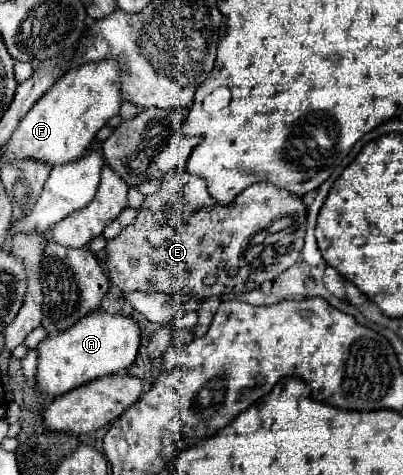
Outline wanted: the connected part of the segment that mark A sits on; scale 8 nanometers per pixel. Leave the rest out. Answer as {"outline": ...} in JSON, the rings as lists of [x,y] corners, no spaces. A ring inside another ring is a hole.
{"outline":[[[104,310],[90,312],[82,320],[78,320],[72,328],[56,334],[56,336],[46,336],[38,346],[38,372],[36,372],[36,384],[44,396],[56,398],[62,396],[74,388],[80,388],[96,378],[118,374],[122,368],[130,368],[136,360],[138,354],[138,344],[140,344],[140,328],[130,316],[122,314],[108,314]]]}

